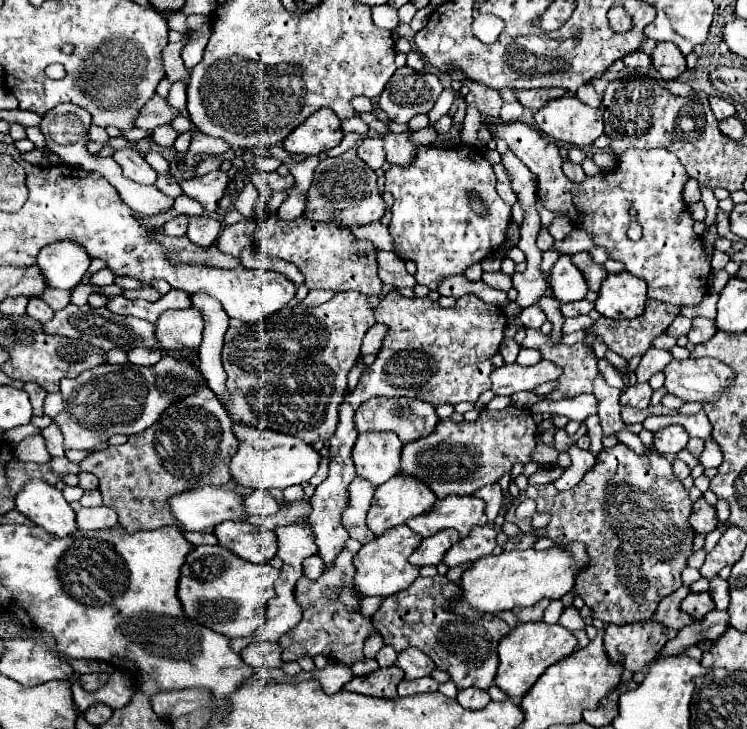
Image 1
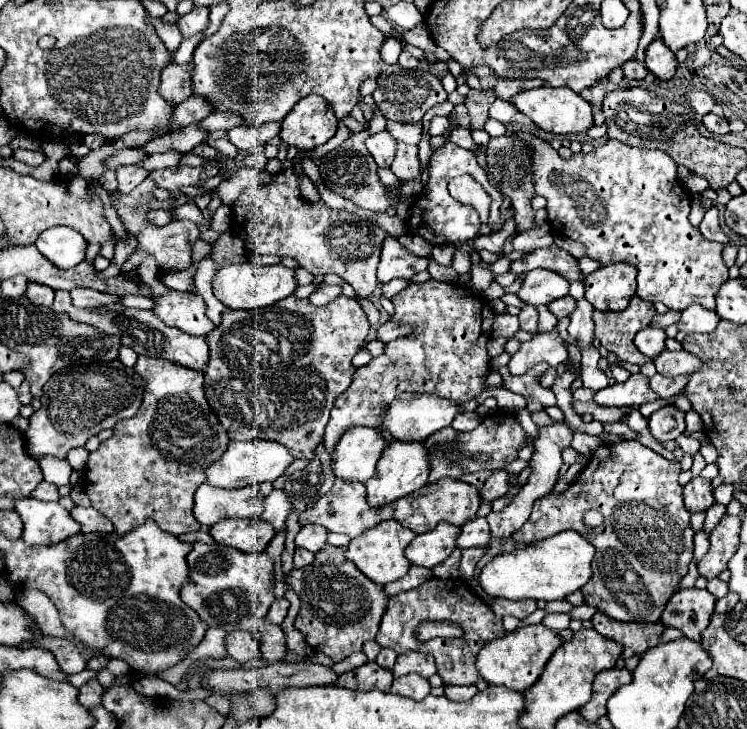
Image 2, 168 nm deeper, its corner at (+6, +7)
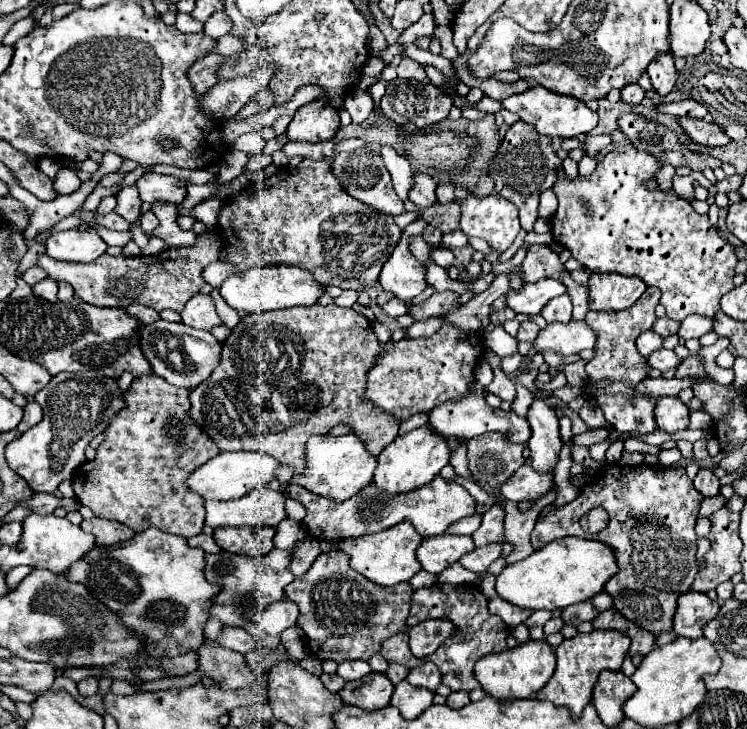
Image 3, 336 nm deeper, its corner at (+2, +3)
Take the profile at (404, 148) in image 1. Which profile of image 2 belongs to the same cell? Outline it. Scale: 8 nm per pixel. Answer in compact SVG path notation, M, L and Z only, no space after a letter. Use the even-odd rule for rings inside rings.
M397 143L397 157L391 165L391 171L401 179L401 181L411 181L419 179L421 175L421 165L419 165L419 155L417 155L417 145L407 145L407 143Z

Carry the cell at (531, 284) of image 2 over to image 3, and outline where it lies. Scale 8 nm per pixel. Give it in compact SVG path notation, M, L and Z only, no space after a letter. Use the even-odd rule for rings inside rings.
M541 279L537 283L525 283L521 291L509 291L507 293L507 305L515 313L535 315L535 313L541 313L541 309L553 297L559 297L563 293L567 293L567 287L561 281Z

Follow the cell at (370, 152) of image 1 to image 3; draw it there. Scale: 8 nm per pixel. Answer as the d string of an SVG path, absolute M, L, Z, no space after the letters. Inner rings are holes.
M381 145L381 157L385 161L387 171L391 173L393 187L395 187L397 195L405 201L407 199L407 191L413 185L413 167L411 167L411 163L389 145Z

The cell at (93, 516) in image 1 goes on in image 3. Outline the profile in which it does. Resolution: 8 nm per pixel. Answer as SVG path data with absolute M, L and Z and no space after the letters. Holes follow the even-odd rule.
M91 517L91 519L83 519L81 523L83 531L89 531L95 535L95 543L97 545L117 545L123 541L129 541L135 533L111 519L99 519L99 517Z

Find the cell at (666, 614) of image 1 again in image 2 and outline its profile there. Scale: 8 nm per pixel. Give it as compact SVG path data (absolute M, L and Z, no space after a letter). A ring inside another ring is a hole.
M691 561L691 563L689 563L689 573L681 579L679 587L681 587L681 589L685 589L685 587L693 587L695 581L697 581L697 577L699 577L699 573L697 573L697 561Z

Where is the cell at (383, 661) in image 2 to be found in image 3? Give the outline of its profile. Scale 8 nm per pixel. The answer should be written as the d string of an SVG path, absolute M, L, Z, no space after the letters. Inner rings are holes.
M389 663L387 671L385 671L385 675L389 677L389 681L391 681L393 685L401 683L401 681L407 677L407 673L409 673L409 669L403 667L403 665L397 665L397 663Z

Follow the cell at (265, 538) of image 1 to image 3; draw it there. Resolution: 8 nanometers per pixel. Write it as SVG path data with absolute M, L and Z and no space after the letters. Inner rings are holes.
M221 527L221 529L215 529L213 533L217 545L223 551L253 555L253 557L261 557L273 549L273 535L275 535L273 527L261 527L261 529Z

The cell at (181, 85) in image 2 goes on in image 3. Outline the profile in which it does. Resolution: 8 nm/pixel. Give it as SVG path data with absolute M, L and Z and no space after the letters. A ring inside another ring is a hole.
M209 53L201 57L201 61L195 61L191 69L187 71L187 79L193 85L193 91L203 95L217 83L217 61L221 61L221 55Z

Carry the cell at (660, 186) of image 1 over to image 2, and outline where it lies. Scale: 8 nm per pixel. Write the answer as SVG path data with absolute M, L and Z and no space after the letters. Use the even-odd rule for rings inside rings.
M529 137L529 145L533 149L535 191L547 199L547 219L559 235L583 243L585 255L599 261L603 267L611 263L629 263L637 267L637 293L645 301L661 301L673 311L683 311L691 303L715 309L715 293L729 279L721 257L725 245L707 241L701 231L689 223L691 195L681 187L677 163L665 151L629 147L621 145L617 139L609 139L603 147L597 147L587 155L577 153L563 161L559 153L539 137Z

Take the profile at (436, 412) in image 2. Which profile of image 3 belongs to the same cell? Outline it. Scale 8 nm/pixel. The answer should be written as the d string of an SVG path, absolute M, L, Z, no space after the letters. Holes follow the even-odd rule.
M477 383L477 393L469 393L469 397L465 397L465 401L447 401L445 405L439 405L437 409L429 411L429 421L427 425L441 437L451 437L451 435L457 435L457 437L465 437L465 439L471 439L471 437L477 437L477 435L483 435L487 431L499 431L499 433L509 433L509 441L513 443L519 443L519 445L525 445L529 441L529 421L525 417L519 417L515 415L513 411L501 411L501 409L491 409L485 399L483 399L483 387L481 383Z

